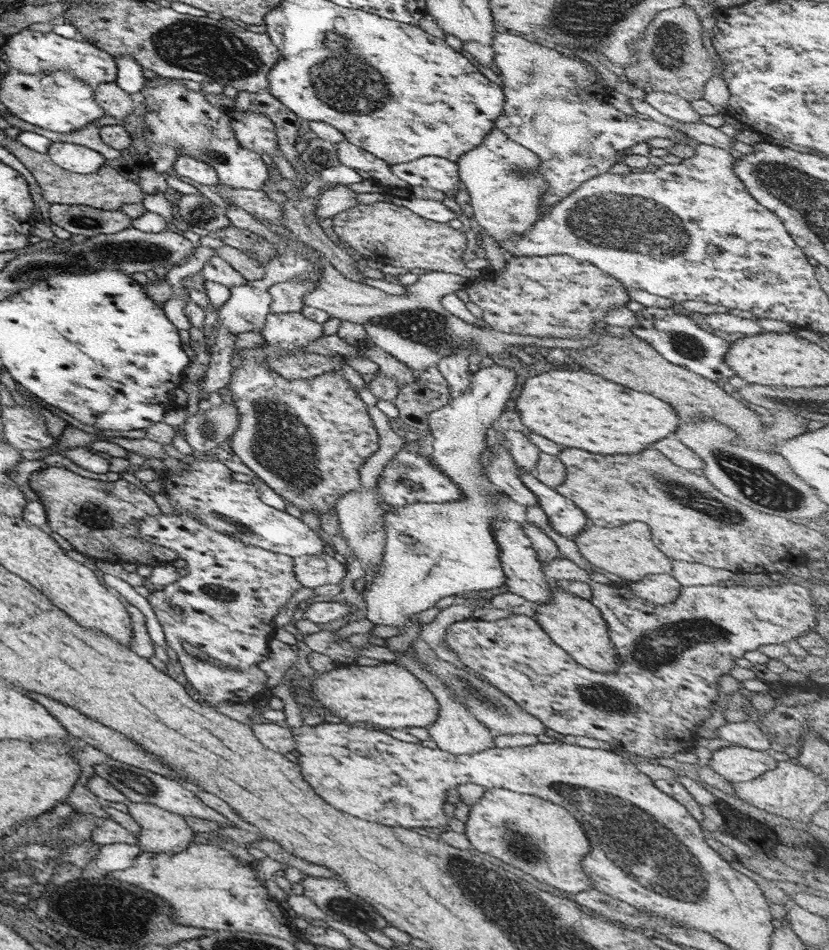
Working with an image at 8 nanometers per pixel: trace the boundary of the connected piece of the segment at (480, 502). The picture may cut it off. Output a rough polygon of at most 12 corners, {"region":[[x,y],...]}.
{"region":[[479,367],[427,415],[462,496],[384,514],[365,618],[402,632],[440,598],[504,584],[490,524],[525,507],[480,454],[516,373]]}

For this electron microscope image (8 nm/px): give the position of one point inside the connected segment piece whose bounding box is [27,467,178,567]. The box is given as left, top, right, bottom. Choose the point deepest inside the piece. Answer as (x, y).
(100, 519)

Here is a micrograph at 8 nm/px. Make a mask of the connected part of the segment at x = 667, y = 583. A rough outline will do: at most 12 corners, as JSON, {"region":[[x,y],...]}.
{"region":[[667,573],[646,574],[628,586],[654,605],[670,603],[681,588]]}

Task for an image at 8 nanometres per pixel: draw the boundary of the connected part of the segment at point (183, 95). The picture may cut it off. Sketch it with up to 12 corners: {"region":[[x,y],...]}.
{"region":[[181,79],[146,80],[144,143],[180,146],[220,184],[259,190],[261,157]]}

